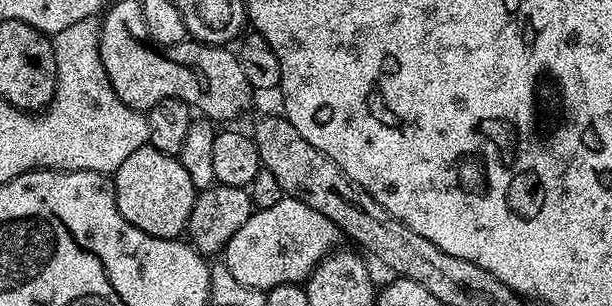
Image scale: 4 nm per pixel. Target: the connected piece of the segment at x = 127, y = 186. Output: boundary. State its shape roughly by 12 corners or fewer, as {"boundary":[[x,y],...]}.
{"boundary":[[133,150],[117,210],[153,238],[186,233],[197,190],[178,156]]}

